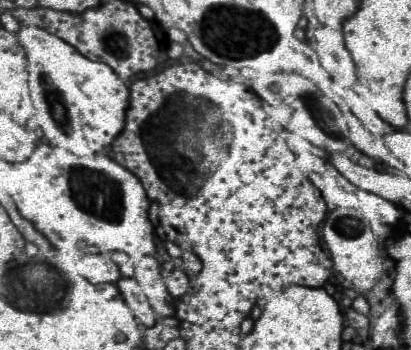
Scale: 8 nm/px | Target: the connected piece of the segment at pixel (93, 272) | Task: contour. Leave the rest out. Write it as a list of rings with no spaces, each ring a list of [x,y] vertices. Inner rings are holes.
[[[84,255],[78,261],[78,273],[86,277],[90,283],[116,283],[120,279],[120,271],[116,263],[108,255]]]

